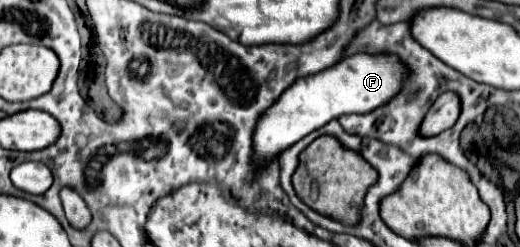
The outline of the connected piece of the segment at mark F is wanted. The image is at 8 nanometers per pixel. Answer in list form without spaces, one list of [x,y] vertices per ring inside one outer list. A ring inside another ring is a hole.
[[[351,55],[333,65],[333,69],[325,69],[325,73],[315,73],[313,77],[303,77],[281,95],[277,105],[269,107],[261,115],[253,135],[255,147],[255,163],[261,165],[271,161],[281,153],[281,149],[291,147],[301,137],[319,129],[321,125],[337,119],[341,115],[351,113],[369,113],[381,105],[385,105],[397,89],[401,89],[407,77],[407,69],[401,67],[397,57],[393,55]]]

